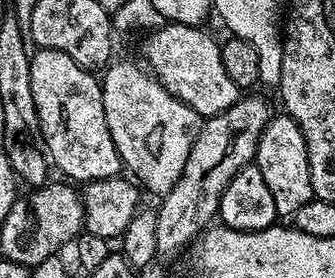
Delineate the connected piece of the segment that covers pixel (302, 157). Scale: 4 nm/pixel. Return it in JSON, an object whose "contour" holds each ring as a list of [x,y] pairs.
{"contour":[[[286,116],[272,117],[263,129],[259,143],[255,145],[253,165],[261,172],[261,176],[265,176],[265,185],[273,195],[273,208],[280,219],[294,219],[297,208],[309,204],[315,197],[313,180],[309,176],[309,152],[305,136],[293,119]]]}

